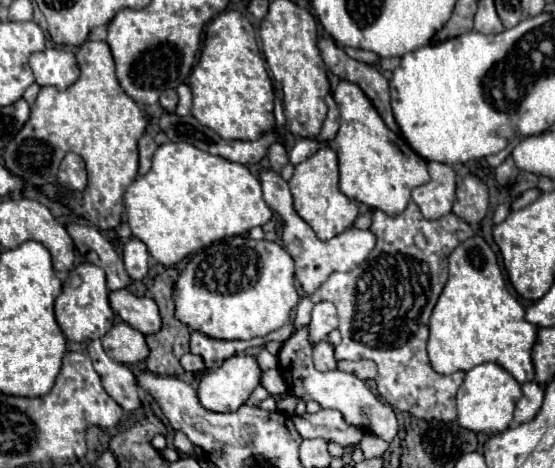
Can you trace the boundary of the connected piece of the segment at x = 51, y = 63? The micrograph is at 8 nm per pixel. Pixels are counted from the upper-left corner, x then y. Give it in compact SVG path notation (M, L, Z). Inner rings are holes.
M48 48L32 54L30 68L38 86L54 86L60 92L74 84L80 74L74 52L60 48Z

